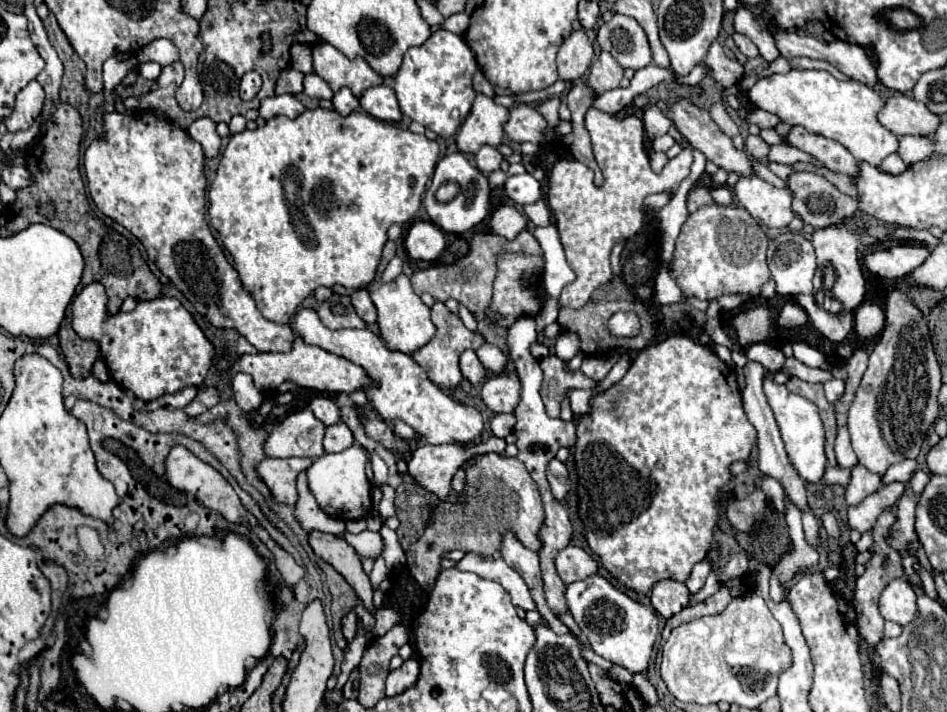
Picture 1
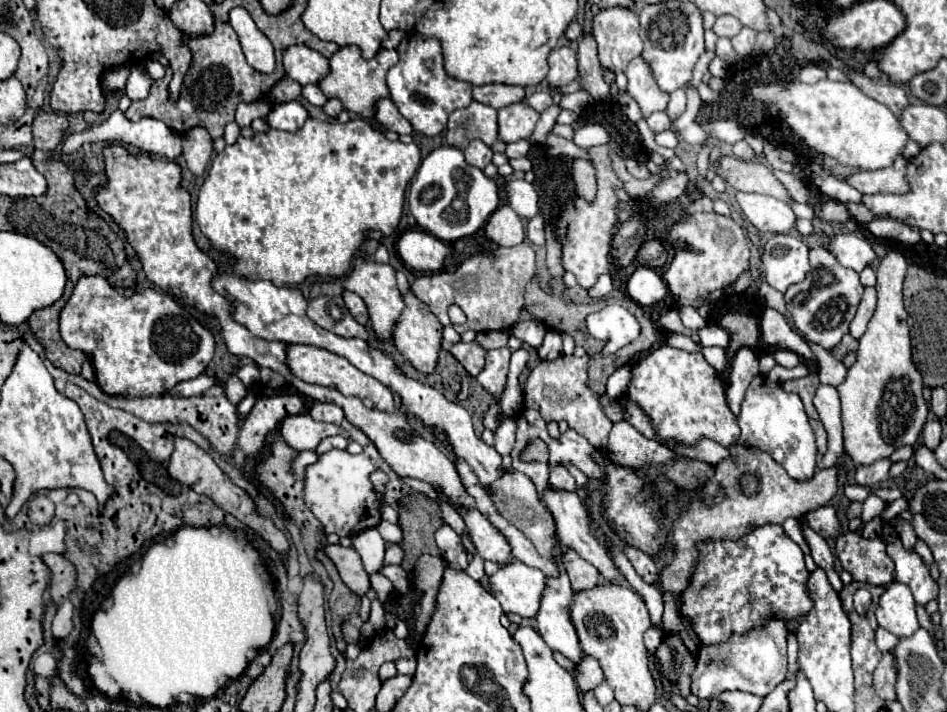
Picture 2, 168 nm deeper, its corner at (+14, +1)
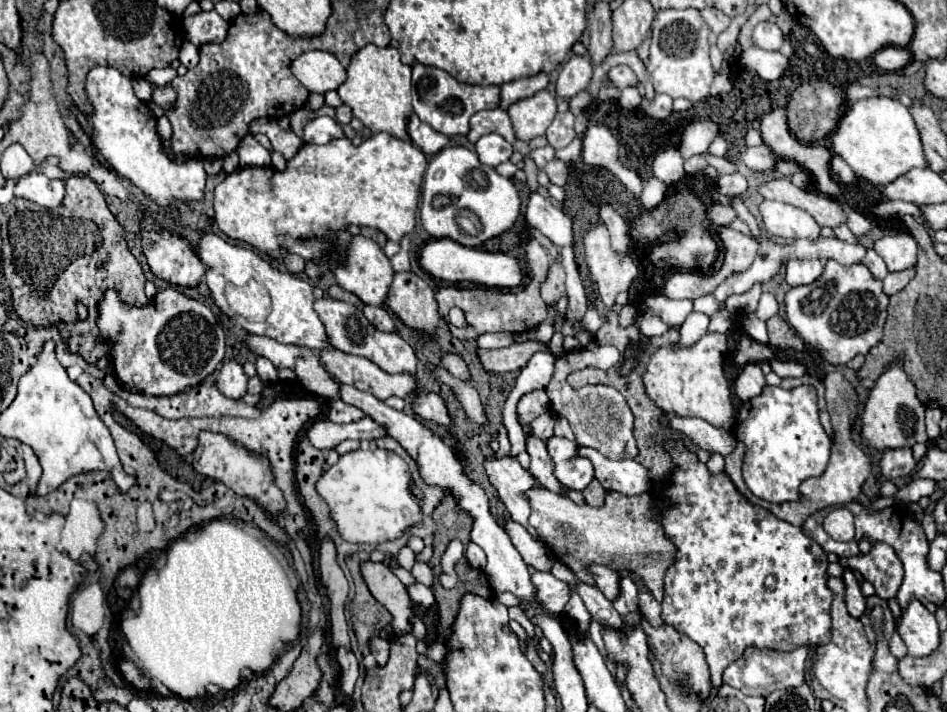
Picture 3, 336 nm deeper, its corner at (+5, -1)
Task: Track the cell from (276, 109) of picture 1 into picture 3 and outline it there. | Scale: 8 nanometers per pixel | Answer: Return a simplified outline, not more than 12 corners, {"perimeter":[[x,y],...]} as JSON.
{"perimeter":[[332,117],[306,123],[304,143],[326,145],[344,131]]}

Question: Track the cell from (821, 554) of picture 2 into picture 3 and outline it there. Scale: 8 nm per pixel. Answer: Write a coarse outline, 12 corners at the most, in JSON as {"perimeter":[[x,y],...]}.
{"perimeter":[[850,569],[846,581],[844,601],[852,617],[860,619],[866,611],[866,599]]}

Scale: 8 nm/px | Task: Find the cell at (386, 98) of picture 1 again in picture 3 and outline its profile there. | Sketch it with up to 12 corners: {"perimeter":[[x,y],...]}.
{"perimeter":[[416,115],[408,133],[426,155],[442,151],[450,141]]}

